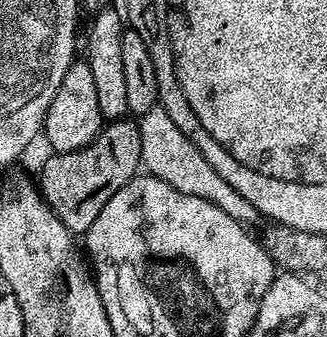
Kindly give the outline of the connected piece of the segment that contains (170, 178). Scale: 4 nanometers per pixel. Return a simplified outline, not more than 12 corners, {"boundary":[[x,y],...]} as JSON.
{"boundary":[[157,104],[138,120],[145,171],[246,225],[261,214]]}

